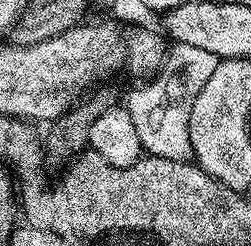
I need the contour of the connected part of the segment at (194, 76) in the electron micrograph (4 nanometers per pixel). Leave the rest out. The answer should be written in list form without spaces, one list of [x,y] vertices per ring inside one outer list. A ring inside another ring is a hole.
[[[177,42],[167,51],[155,77],[145,81],[148,83],[141,90],[136,90],[129,96],[126,108],[130,112],[130,120],[134,120],[138,140],[142,140],[145,151],[151,157],[179,162],[187,162],[192,158],[192,105],[219,63],[220,59],[214,52],[206,52],[206,48],[194,48],[194,44]]]

